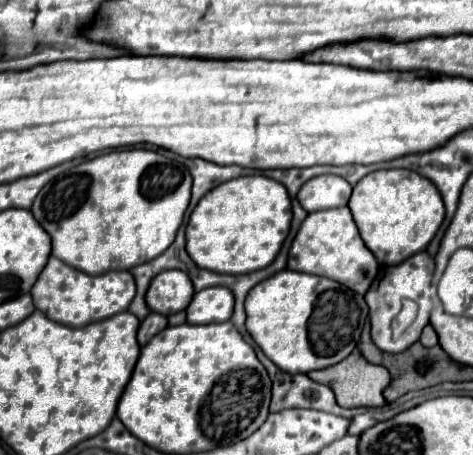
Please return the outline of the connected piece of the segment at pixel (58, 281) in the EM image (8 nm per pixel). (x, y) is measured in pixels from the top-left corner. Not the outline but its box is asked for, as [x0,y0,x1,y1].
[32,256,136,328]

